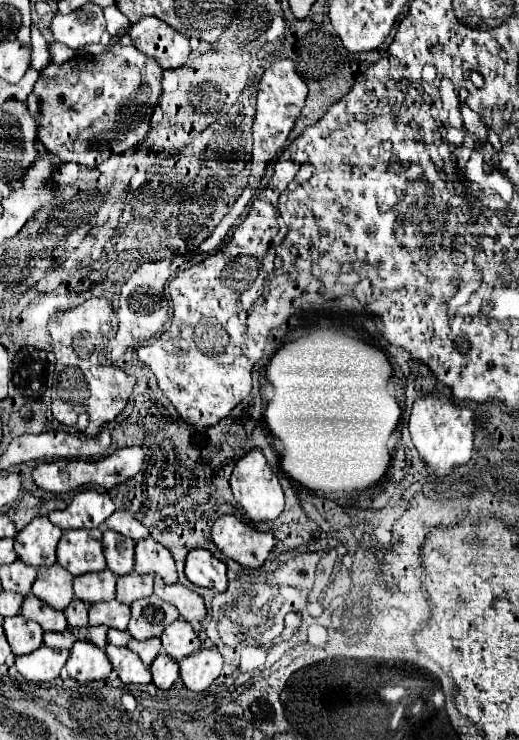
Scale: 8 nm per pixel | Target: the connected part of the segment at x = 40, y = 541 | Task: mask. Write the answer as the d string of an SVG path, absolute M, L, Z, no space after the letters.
M37 517L23 531L17 533L15 553L17 557L33 567L51 567L57 563L57 543L61 539L61 529L55 527L47 517Z

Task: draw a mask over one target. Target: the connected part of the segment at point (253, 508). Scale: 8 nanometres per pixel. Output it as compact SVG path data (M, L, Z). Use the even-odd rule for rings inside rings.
M259 449L249 451L233 469L231 473L231 491L235 501L253 521L275 521L283 513L283 489L279 485L277 475L273 473L269 461Z

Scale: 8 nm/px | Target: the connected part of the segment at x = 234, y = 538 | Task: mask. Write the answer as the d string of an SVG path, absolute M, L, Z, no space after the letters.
M223 515L213 523L213 543L217 549L247 569L259 569L275 549L277 541L271 533L257 531L241 523L235 515Z

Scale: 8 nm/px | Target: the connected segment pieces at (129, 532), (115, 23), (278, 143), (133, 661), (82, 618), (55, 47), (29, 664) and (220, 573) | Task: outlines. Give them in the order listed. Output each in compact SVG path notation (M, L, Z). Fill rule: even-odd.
M115 511L105 523L103 523L103 529L109 529L109 531L115 531L115 533L121 533L129 539L145 539L149 535L147 527L143 523L139 523L131 513L127 511Z
M115 5L105 7L103 13L106 21L106 29L111 35L115 35L115 33L117 33L119 29L123 29L123 27L129 27L127 19L121 15L121 11L119 11Z
M277 59L261 77L259 81L259 91L257 91L257 115L251 125L251 135L253 135L253 165L251 165L251 175L249 181L243 189L243 197L239 201L249 203L253 189L259 187L263 171L267 163L285 147L287 135L293 129L297 117L301 115L301 109L305 105L307 97L307 85L301 79L301 75L295 71L295 63L291 59Z
M107 645L105 649L113 669L117 671L119 679L123 683L131 683L131 685L147 685L152 682L150 667L143 665L139 661L139 657L135 657L135 653L131 653L131 649L127 647L115 647L115 645Z
M73 599L69 603L69 607L65 609L65 617L67 617L67 623L73 627L73 629L79 629L79 627L87 627L87 605L79 599Z
M57 41L49 43L47 49L49 49L49 63L55 63L55 65L63 65L63 63L67 63L69 59L73 59L77 55L75 49L71 49L63 43L57 43Z
M41 645L31 655L21 655L15 659L17 671L31 683L47 683L59 677L59 671L69 659L69 651L65 649L51 649Z
M193 549L187 555L185 575L193 585L213 589L217 593L227 591L227 567L213 553L205 549Z

